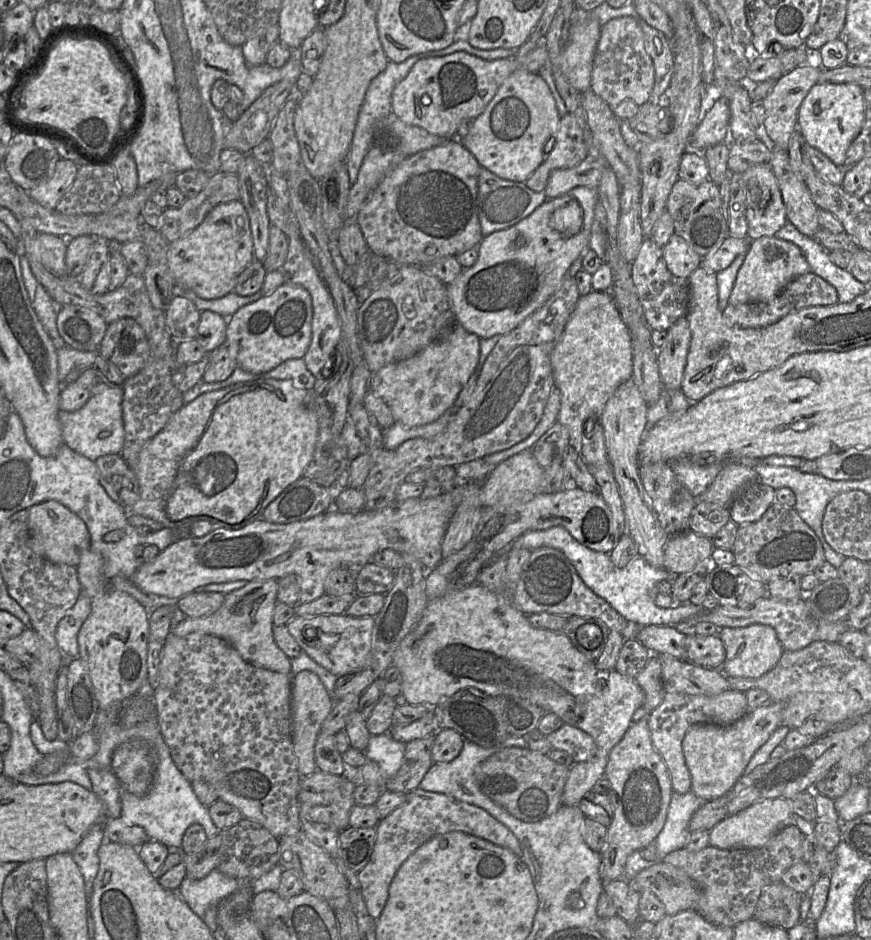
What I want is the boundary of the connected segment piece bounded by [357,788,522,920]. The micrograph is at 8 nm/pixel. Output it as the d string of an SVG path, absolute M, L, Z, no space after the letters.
M420 788L409 792L405 802L381 819L375 827L376 841L369 862L357 873L366 908L377 920L387 902L389 886L401 865L432 838L450 832L463 832L512 851L521 858L521 847L514 834L482 808L451 796Z

